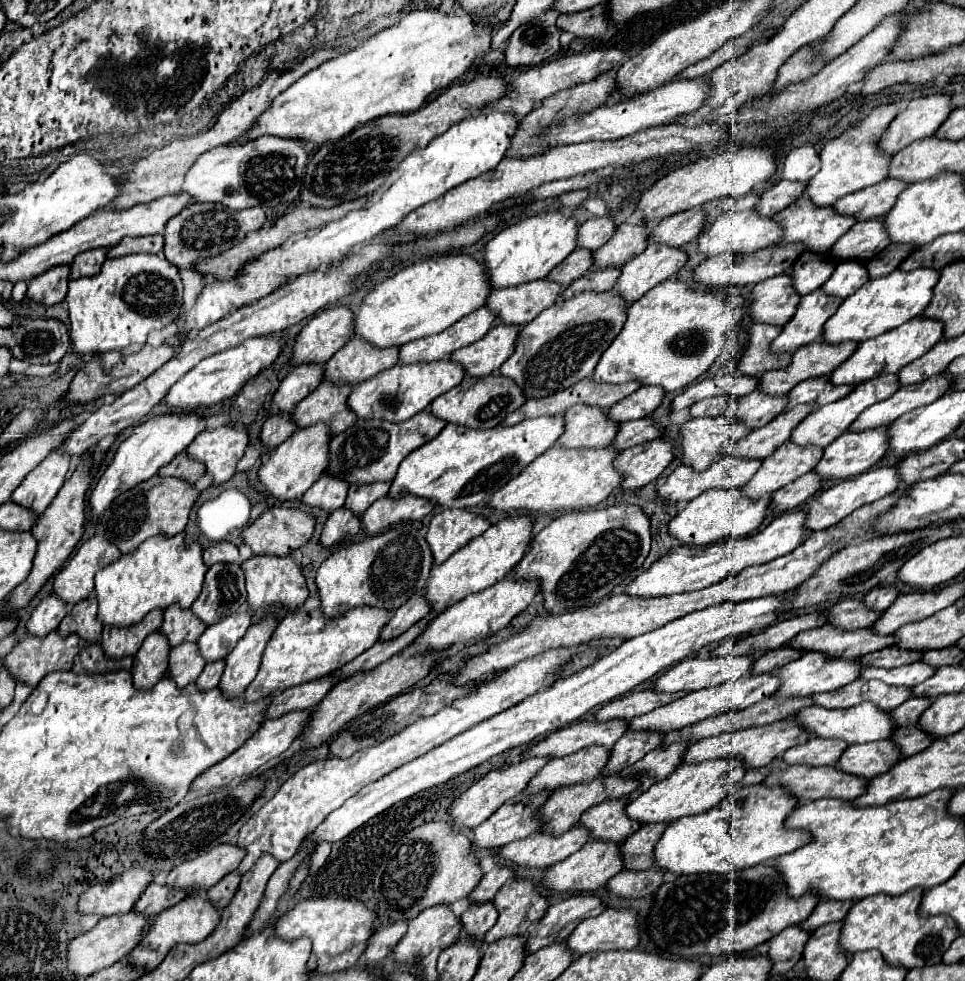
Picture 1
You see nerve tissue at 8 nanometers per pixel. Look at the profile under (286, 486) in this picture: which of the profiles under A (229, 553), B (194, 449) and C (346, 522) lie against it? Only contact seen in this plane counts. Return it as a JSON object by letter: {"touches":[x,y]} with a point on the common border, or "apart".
{"A":"apart","B":"apart","C":"apart"}

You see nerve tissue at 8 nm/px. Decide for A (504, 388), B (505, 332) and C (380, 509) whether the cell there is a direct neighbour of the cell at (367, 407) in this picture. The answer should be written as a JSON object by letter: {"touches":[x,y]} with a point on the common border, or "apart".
{"A":{"touches":[444,392]},"B":{"touches":[458,364]},"C":"apart"}

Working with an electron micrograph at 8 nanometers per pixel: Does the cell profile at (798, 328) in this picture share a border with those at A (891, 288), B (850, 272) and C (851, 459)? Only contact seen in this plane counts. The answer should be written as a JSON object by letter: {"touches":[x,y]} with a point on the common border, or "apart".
{"A":{"touches":[829,318]},"B":{"touches":[830,294]},"C":"apart"}

